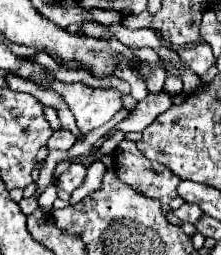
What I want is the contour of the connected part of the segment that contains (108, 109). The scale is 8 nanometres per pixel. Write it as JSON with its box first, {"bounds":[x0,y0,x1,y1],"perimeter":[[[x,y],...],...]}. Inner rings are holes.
{"bounds":[53,80,123,134],"perimeter":[[[59,80],[53,82],[53,90],[59,92],[67,102],[81,134],[87,134],[103,126],[115,116],[115,112],[123,108],[119,90],[99,90],[85,86],[83,82],[65,84]]]}

